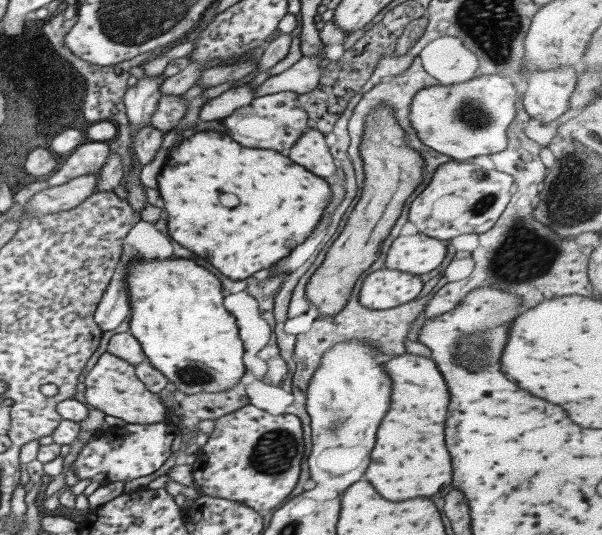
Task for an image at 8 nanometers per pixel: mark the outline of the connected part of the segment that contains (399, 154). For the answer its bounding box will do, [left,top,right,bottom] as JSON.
[304,107,423,316]

